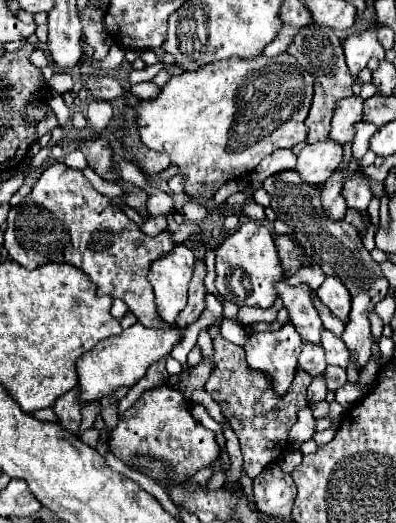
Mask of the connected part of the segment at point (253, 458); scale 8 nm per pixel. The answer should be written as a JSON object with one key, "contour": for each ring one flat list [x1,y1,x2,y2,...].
{"contour":[[214,325,208,329,212,343,214,343,214,361,216,361,216,371,212,371,210,379,206,381,206,391,212,393,214,401,222,407,224,417,228,419,230,427,240,439,242,447,242,457,244,457,244,471,248,477,258,475,266,465,278,461,282,451,288,445,288,431,296,423,296,415,302,407,306,407,306,391,312,383,312,377,306,375,304,369,296,369,294,381,290,385,290,391,280,397,274,387,272,379,268,379,266,373,256,371,248,367,244,349,226,341,220,333,220,329]]}

